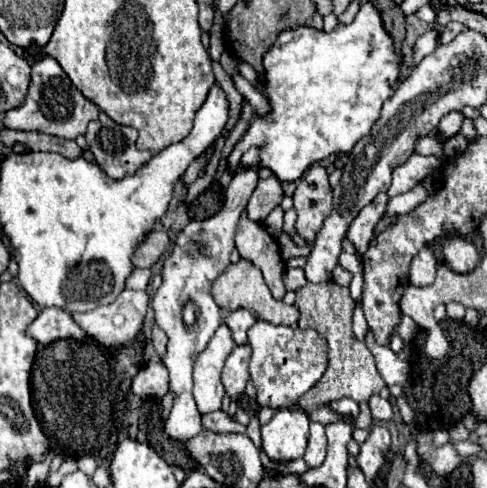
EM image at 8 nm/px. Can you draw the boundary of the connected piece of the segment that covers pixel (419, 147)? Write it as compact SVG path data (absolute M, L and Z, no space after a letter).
M420 138L416 142L416 152L432 152L432 154L440 154L442 152L442 146L434 140L434 138Z

